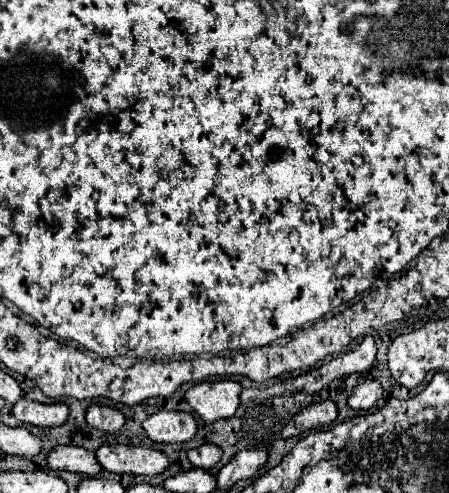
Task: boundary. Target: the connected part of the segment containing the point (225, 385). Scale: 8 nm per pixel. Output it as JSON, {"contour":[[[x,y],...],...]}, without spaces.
{"contour":[[[223,380],[223,382],[203,382],[185,392],[189,406],[201,416],[203,422],[215,422],[221,418],[233,416],[239,406],[241,384]]]}

